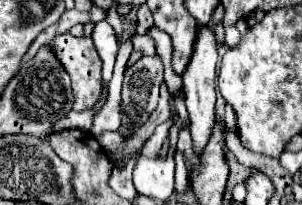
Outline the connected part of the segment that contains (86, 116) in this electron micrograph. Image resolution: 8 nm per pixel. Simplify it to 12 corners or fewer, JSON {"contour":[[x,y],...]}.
{"contour":[[71,111],[53,123],[53,131],[89,131],[93,111]]}

